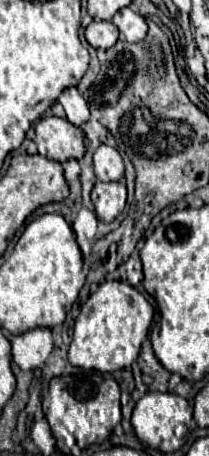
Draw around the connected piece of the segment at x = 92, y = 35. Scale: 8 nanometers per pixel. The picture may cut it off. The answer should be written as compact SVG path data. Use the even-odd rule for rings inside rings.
M93 19L91 25L85 29L85 39L95 49L111 49L117 41L117 27L111 21L97 21Z

